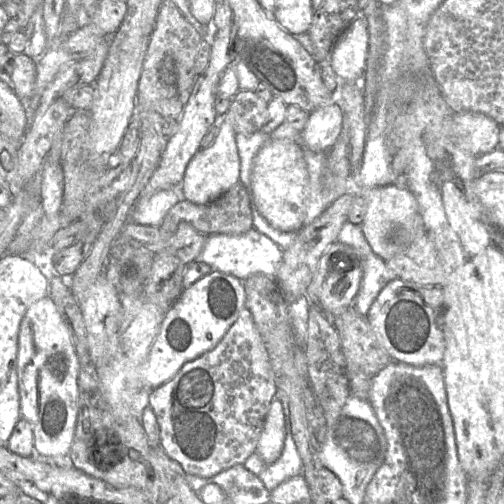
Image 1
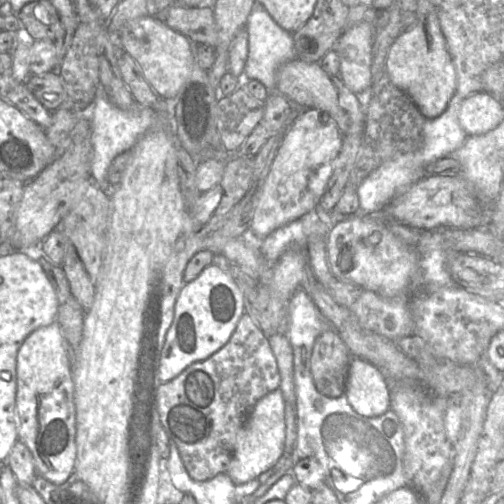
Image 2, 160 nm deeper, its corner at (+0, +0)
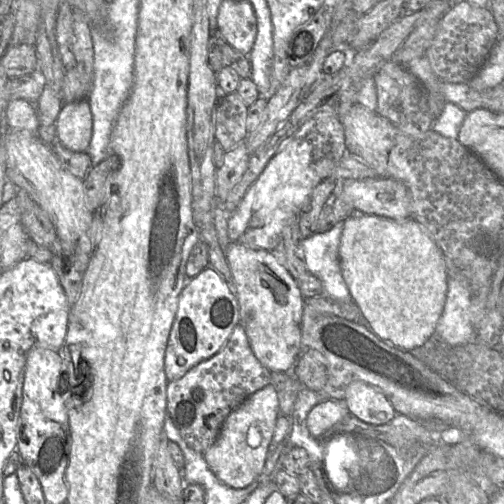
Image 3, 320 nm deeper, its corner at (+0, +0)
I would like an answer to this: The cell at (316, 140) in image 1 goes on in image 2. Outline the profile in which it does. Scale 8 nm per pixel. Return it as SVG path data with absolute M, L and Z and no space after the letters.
M304 109L286 132L254 199L249 229L264 239L274 230L315 210L331 178L335 161L340 153L343 134L335 121L317 109Z

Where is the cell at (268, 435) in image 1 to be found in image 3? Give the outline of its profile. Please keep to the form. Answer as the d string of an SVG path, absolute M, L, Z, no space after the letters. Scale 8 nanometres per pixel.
M272 383L250 395L228 415L217 439L204 453L205 461L220 481L241 489L261 477L279 416L278 394Z

